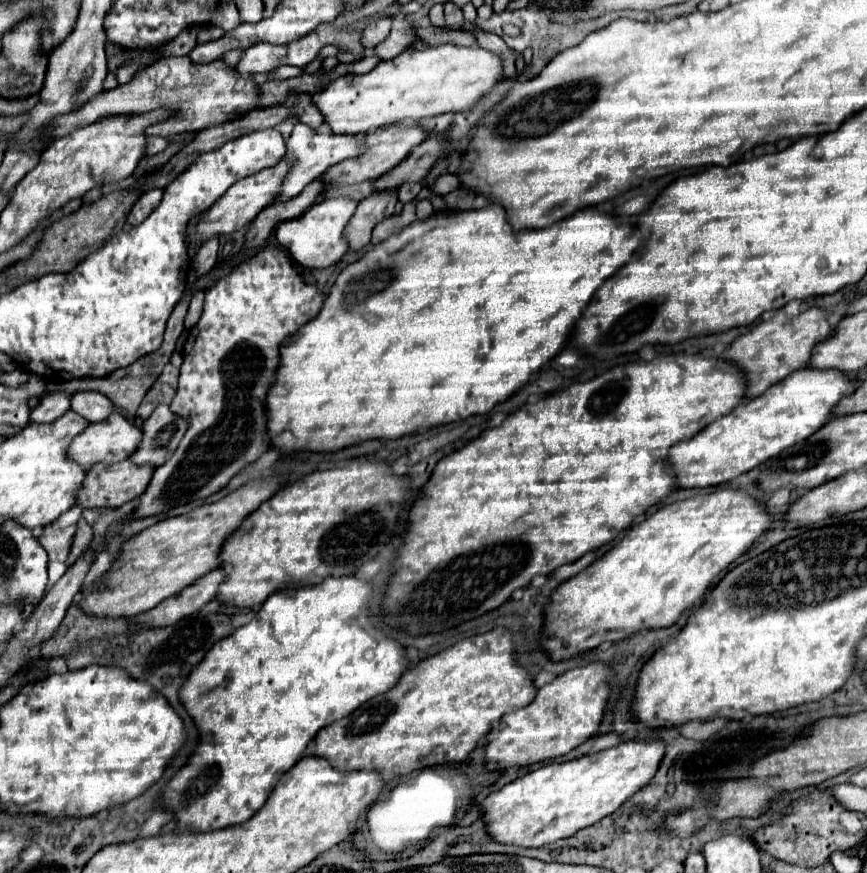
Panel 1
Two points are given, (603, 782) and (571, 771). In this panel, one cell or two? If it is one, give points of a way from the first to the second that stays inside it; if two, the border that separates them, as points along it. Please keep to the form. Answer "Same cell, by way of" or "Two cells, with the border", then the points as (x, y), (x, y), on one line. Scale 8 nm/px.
Same cell, by way of (594, 788)

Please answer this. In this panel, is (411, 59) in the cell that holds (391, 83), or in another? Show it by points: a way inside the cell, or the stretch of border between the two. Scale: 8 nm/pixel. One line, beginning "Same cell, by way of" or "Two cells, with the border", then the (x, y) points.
Same cell, by way of (403, 72)

